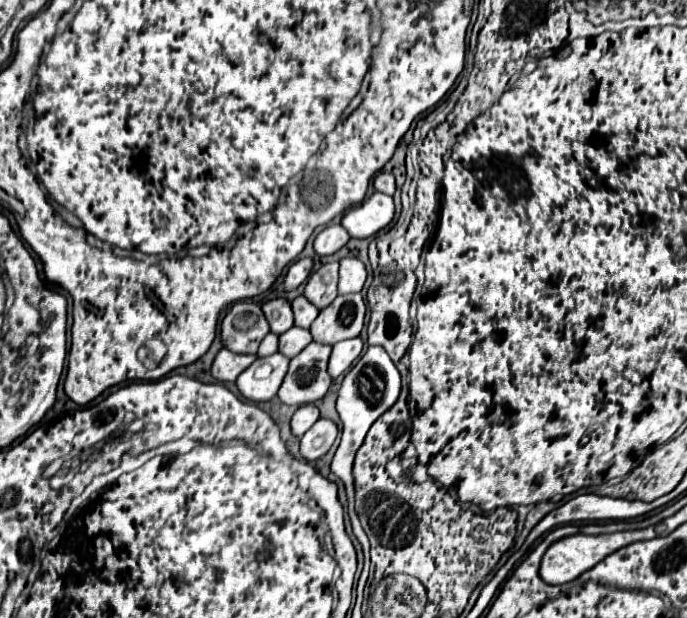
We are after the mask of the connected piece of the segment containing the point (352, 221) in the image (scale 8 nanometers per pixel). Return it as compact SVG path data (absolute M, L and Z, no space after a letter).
M374 193L370 199L352 207L344 219L342 227L356 239L366 239L376 235L394 219L394 201L390 195Z

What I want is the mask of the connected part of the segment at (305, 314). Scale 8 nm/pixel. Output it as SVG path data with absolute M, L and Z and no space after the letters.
M300 295L292 301L292 309L294 309L294 325L304 327L304 329L308 329L320 313L320 309L316 309L304 295Z

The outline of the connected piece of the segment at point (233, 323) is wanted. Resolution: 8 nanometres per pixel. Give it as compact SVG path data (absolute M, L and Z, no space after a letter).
M238 301L232 305L232 309L226 313L222 319L222 345L234 353L256 353L260 341L270 333L268 321L260 309L258 303L254 301Z

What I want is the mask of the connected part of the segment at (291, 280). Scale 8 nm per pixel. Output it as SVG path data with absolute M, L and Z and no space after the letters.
M304 257L304 259L298 259L296 263L292 263L288 273L286 273L286 277L284 277L284 289L292 291L300 283L304 283L308 279L312 267L314 267L314 259L312 257Z

